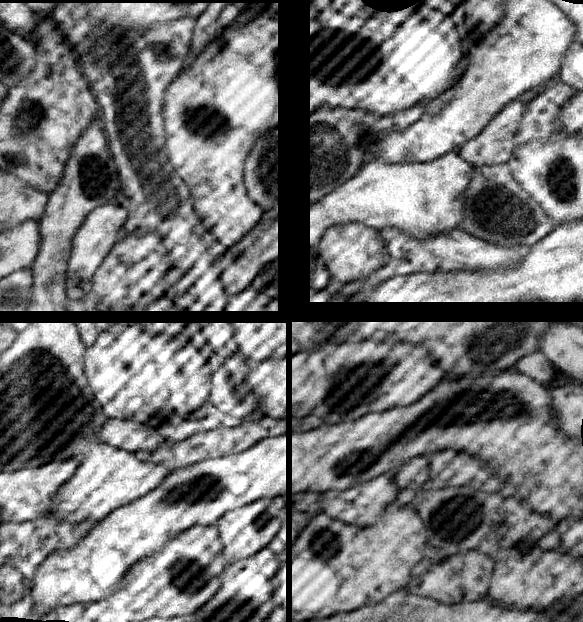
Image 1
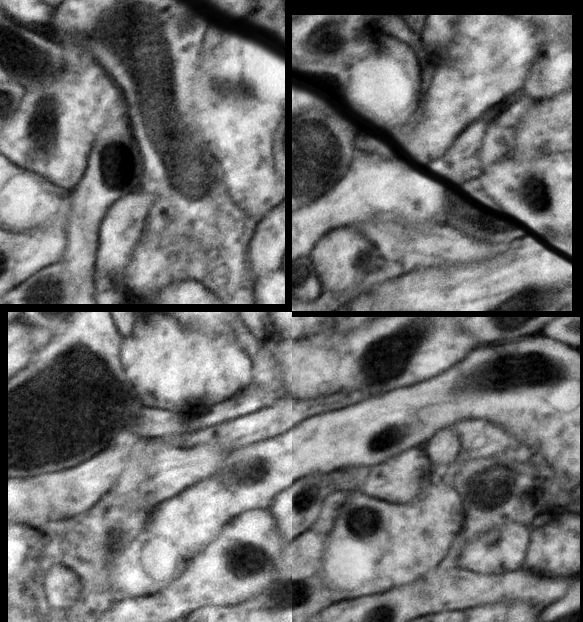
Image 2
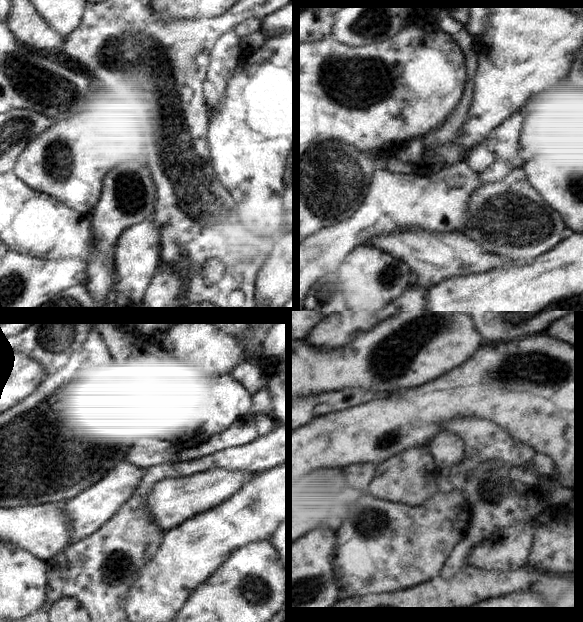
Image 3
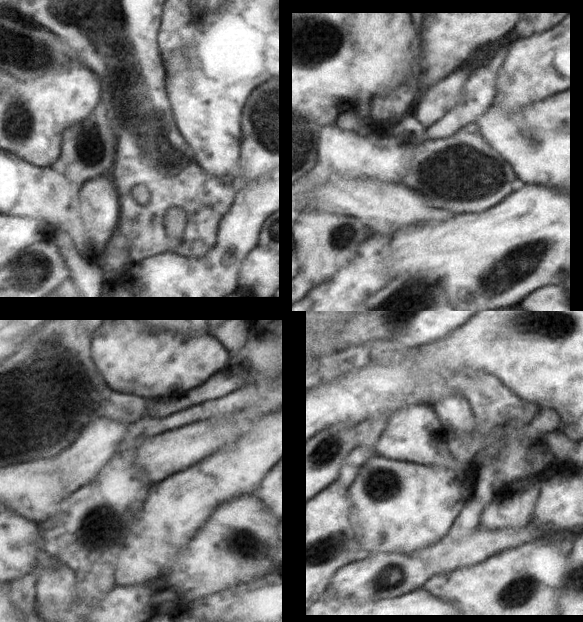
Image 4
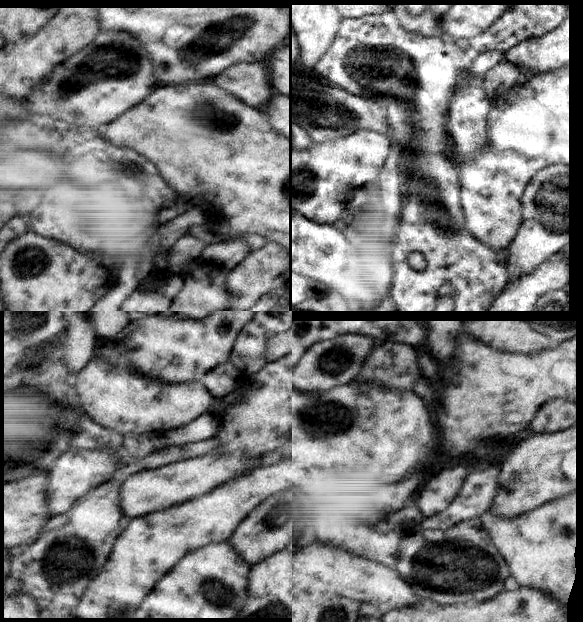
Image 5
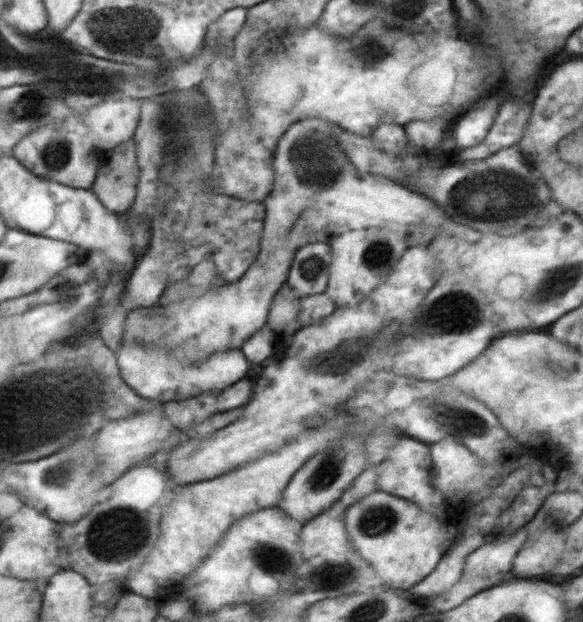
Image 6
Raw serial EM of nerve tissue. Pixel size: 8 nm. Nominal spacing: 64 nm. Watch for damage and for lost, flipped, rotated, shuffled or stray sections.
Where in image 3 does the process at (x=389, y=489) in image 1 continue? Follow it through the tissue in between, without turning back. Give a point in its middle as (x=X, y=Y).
(x=410, y=477)

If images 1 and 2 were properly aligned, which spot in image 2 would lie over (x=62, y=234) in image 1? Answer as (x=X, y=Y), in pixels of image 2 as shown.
(x=86, y=227)

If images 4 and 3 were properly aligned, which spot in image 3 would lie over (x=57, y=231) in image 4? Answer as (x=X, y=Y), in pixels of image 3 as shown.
(x=95, y=277)

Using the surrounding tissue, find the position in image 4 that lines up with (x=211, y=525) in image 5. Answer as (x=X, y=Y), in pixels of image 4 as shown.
(x=240, y=479)

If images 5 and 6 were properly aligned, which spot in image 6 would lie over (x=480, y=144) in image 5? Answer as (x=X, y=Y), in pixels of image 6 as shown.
(x=232, y=101)

